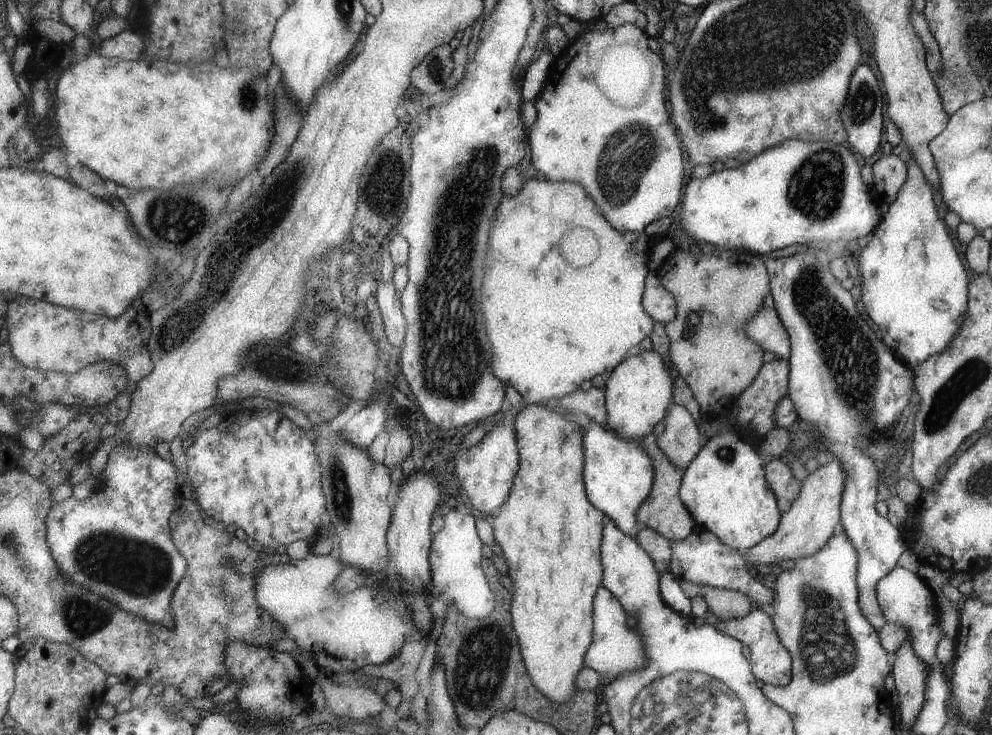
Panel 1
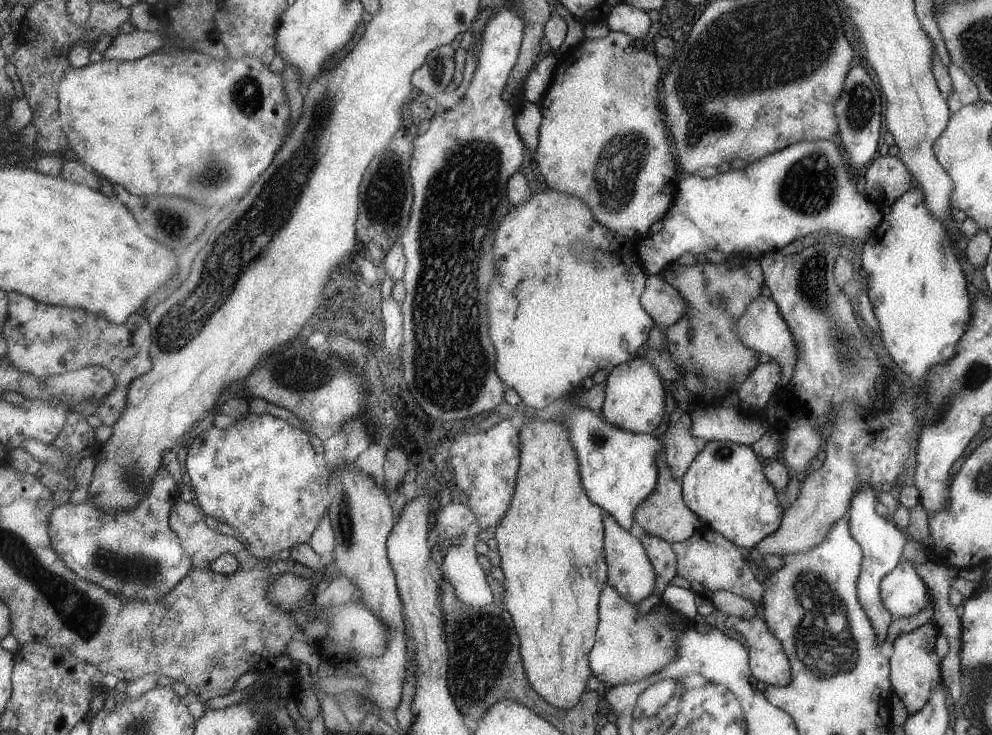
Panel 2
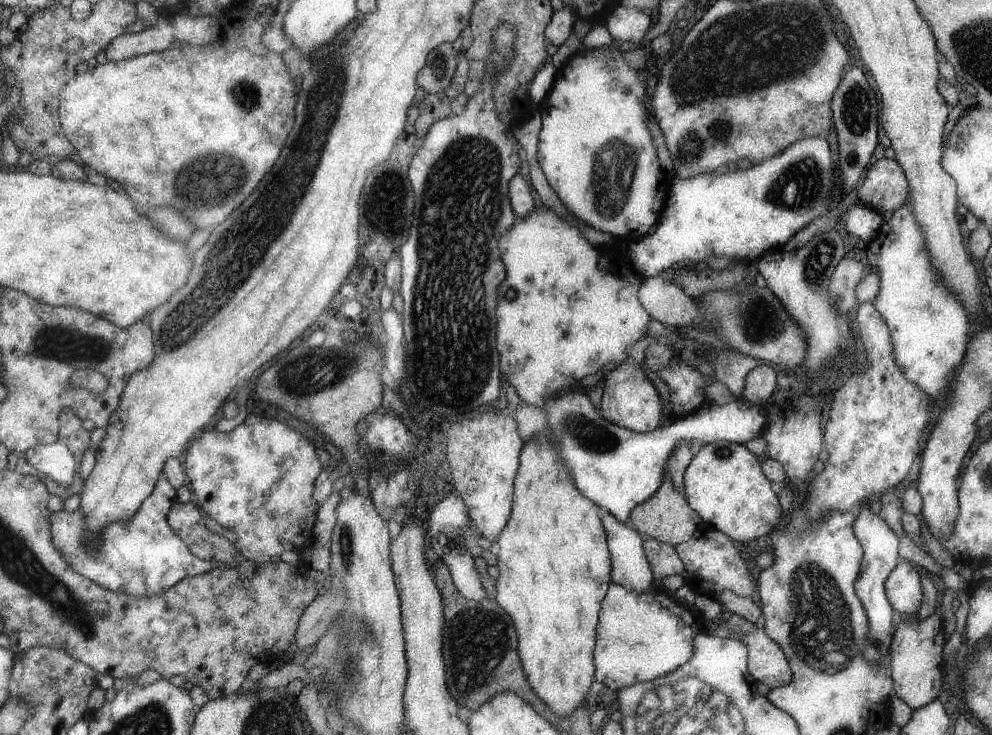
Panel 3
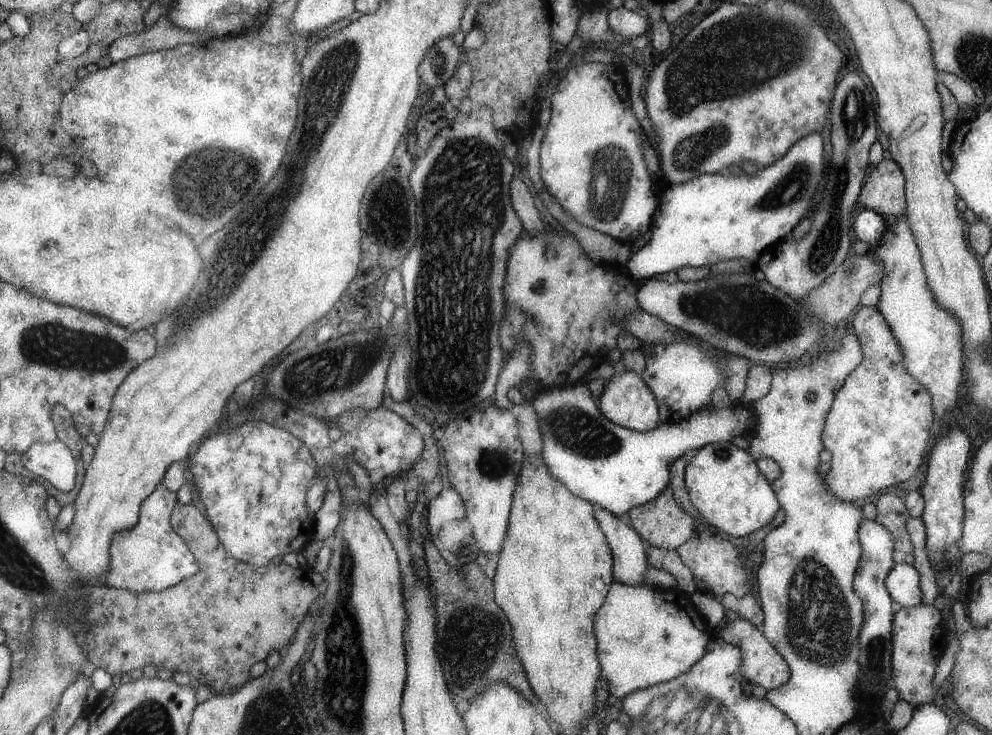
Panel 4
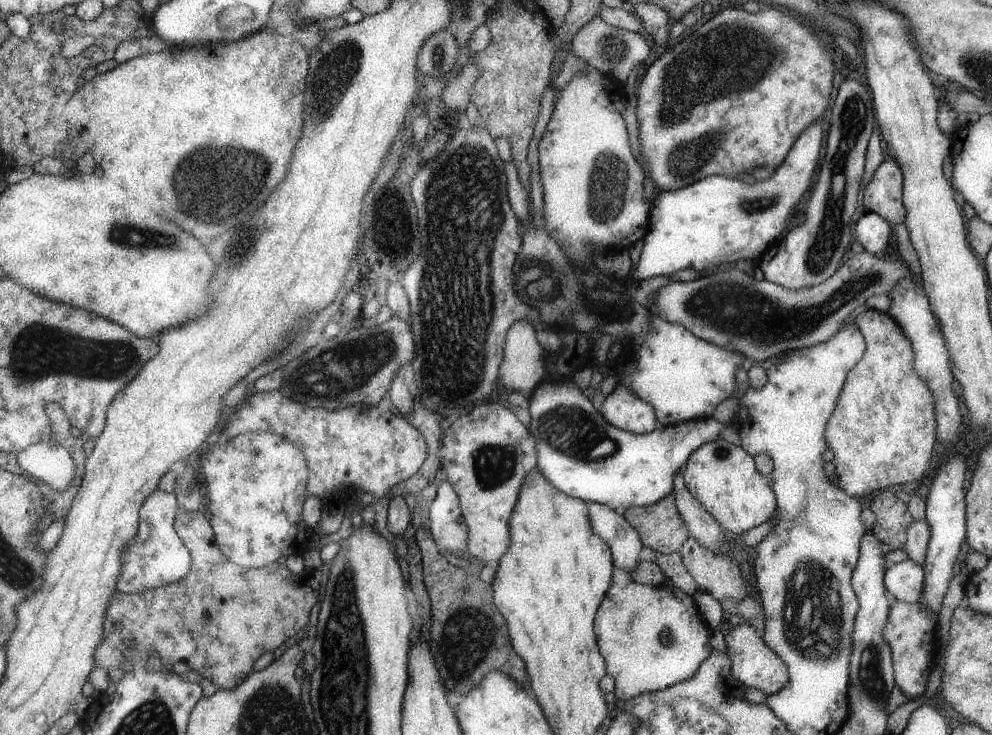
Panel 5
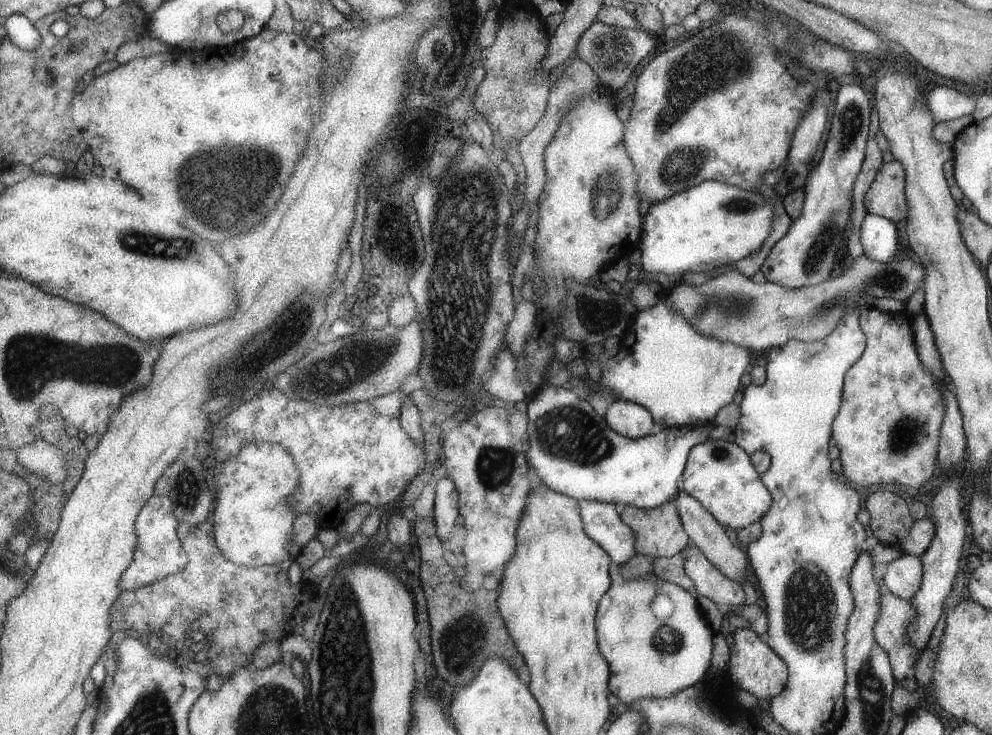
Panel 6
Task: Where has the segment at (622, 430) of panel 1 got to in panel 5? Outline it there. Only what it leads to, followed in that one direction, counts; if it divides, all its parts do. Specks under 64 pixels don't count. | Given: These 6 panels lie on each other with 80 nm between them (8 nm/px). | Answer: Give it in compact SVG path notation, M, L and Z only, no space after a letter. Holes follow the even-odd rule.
M622 384L614 386L599 411L611 425L630 433L640 435L657 428L654 408Z

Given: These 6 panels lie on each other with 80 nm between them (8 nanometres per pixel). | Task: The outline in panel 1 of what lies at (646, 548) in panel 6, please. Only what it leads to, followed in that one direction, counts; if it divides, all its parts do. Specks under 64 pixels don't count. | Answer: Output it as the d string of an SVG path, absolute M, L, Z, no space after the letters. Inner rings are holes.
M652 432L641 440L641 446L643 446L643 450L647 452L647 455L652 460L654 485L646 501L639 506L637 520L641 522L645 528L661 534L669 542L683 540L683 538L686 538L695 530L694 518L692 518L690 512L686 510L686 506L682 500L679 499L679 488L682 484L684 472L683 470L679 470L678 467L675 467L674 463L671 463L670 460L666 458L666 455L659 450L657 436L652 434Z

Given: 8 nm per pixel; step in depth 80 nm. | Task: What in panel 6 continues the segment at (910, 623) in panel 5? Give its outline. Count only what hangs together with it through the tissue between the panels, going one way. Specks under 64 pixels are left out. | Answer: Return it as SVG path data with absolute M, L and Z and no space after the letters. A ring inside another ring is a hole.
M884 588L882 598L880 599L880 612L874 626L874 638L878 645L890 656L890 663L894 670L895 682L897 686L903 687L908 691L913 691L915 686L915 678L913 678L913 664L919 658L919 652L911 644L908 643L906 630L908 625L914 620L916 610L912 607L911 602L899 598Z

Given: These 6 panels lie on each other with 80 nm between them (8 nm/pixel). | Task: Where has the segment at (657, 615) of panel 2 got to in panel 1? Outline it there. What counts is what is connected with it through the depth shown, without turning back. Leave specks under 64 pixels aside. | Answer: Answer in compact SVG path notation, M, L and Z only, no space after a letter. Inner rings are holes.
M599 586L593 600L592 642L583 658L584 666L601 674L599 686L617 678L623 672L635 672L649 664L649 658L647 658L647 652L643 646L643 638L641 638L639 630L629 629L625 626L626 618L627 614L625 614L622 604L607 588Z

